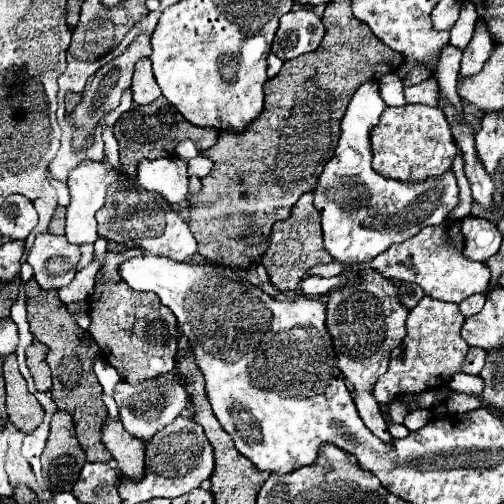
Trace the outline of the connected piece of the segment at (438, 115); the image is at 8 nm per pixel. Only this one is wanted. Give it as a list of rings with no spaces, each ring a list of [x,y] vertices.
[[[425,104],[387,108],[381,122],[371,132],[373,168],[375,172],[395,180],[425,180],[427,176],[441,176],[451,168],[455,158],[455,144],[451,124],[439,108]]]

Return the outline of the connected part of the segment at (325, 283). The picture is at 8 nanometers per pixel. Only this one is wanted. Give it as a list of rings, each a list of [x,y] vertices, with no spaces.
[[[307,276],[301,282],[301,292],[305,296],[323,296],[331,290],[335,290],[339,284],[339,278],[317,278],[317,276]]]

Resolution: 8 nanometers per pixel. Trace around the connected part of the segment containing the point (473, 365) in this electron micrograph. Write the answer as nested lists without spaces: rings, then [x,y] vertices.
[[[471,348],[467,354],[467,360],[463,362],[463,372],[479,374],[483,366],[485,366],[485,352],[481,348]]]

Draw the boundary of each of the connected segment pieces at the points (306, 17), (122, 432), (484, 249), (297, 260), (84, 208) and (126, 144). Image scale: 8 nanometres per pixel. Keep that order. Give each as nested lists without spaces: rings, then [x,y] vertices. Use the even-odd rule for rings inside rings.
[[[297,8],[281,16],[271,52],[281,60],[289,60],[313,52],[323,40],[321,18],[309,8]]]
[[[107,420],[103,428],[103,444],[109,448],[113,458],[117,460],[117,468],[129,480],[145,478],[145,446],[139,440],[131,438],[131,434],[117,420]]]
[[[467,216],[461,220],[461,230],[465,238],[465,256],[471,260],[485,262],[501,246],[501,234],[489,220]]]
[[[303,194],[297,204],[291,210],[291,216],[287,220],[279,220],[273,224],[271,238],[267,244],[267,250],[261,258],[261,264],[265,266],[271,282],[281,292],[295,292],[299,288],[299,282],[309,274],[309,270],[317,264],[329,264],[333,262],[331,256],[323,248],[323,234],[321,234],[321,216],[313,206],[313,194]]]
[[[83,160],[75,170],[71,170],[67,186],[69,186],[69,194],[71,194],[71,202],[67,206],[67,226],[65,226],[65,236],[69,242],[75,244],[84,244],[94,242],[99,237],[97,233],[97,210],[103,208],[105,204],[105,190],[111,182],[121,180],[111,168],[107,168],[105,162],[91,162],[91,160]]]
[[[163,96],[149,106],[135,106],[133,110],[121,114],[113,132],[119,142],[119,158],[121,158],[121,164],[127,172],[129,180],[137,180],[137,166],[141,160],[157,160],[157,158],[165,158],[165,156],[175,158],[175,148],[183,140],[193,140],[199,150],[207,150],[219,138],[217,130],[199,128],[199,126],[193,126],[191,122],[183,120],[183,116],[179,116],[179,112],[175,112],[175,108],[171,108],[171,104],[167,104],[167,100],[163,100]]]

